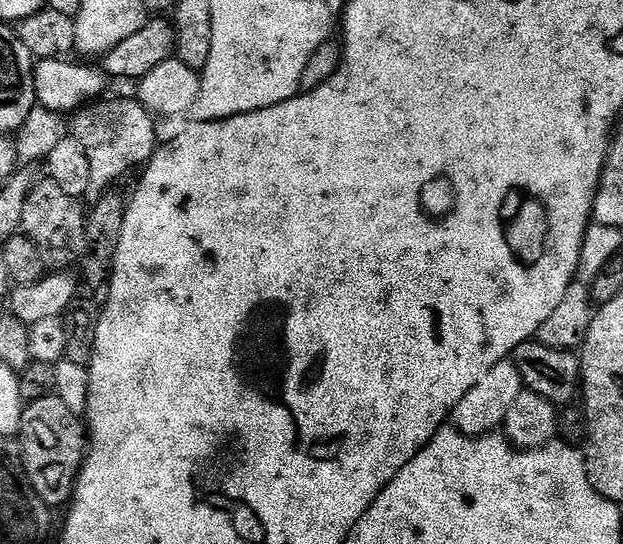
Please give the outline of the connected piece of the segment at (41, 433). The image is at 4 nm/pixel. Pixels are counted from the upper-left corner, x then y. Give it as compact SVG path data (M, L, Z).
M56 395L26 404L21 420L19 444L31 487L50 507L68 506L73 500L77 477L87 456L87 429L82 418L73 413Z

